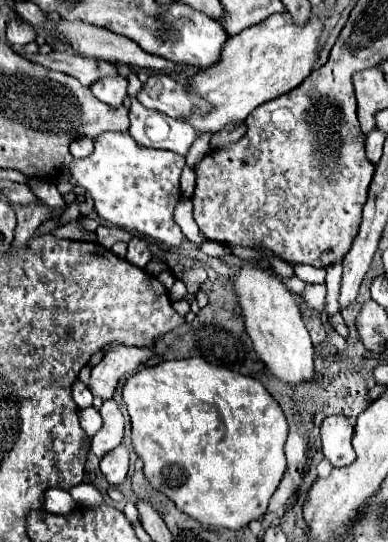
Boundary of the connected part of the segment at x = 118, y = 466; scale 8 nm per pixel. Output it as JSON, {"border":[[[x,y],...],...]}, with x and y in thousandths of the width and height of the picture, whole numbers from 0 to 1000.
{"border":[[[317,821],[296,825],[260,847],[260,873],[286,895],[312,895],[332,869],[332,836]]]}

